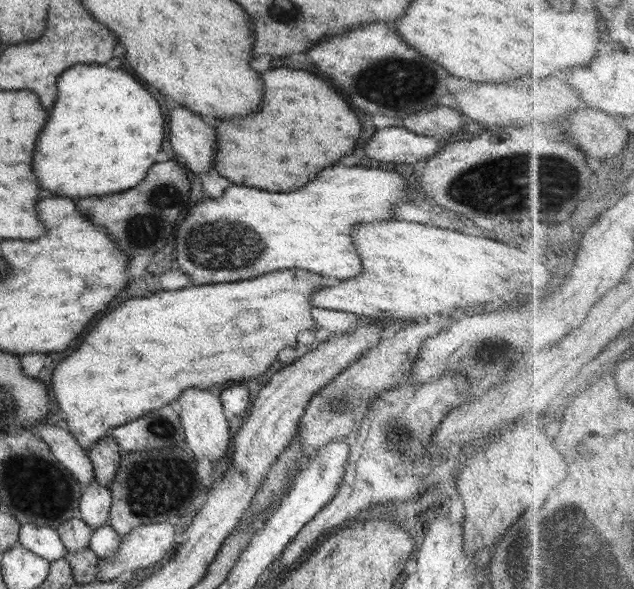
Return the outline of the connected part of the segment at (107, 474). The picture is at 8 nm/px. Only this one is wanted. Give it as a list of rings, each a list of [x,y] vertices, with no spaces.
[[[111,434],[106,435],[94,443],[87,450],[87,454],[94,466],[96,481],[101,486],[109,488],[116,477],[116,471],[118,471],[118,465],[120,465],[120,459],[123,455],[116,439]]]

